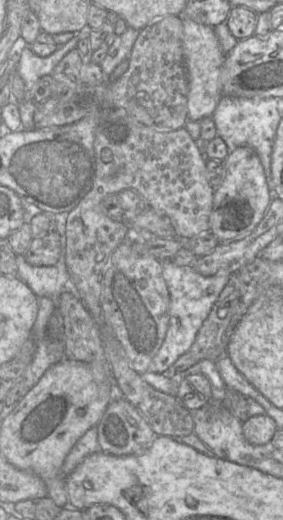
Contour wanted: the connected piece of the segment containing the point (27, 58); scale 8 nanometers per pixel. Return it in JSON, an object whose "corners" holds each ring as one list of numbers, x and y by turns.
{"corners":[[85,26,83,29,73,32,74,36,65,44,59,46,52,54,46,57,36,55,26,44,22,50,16,71,25,84,26,92,32,88,36,81,45,75,50,75,55,66,61,59,73,48,76,48,77,42,85,37,89,37,90,29]]}

